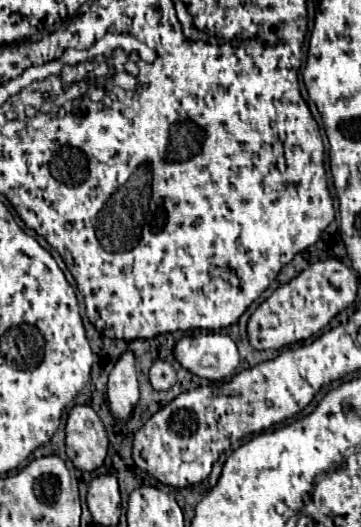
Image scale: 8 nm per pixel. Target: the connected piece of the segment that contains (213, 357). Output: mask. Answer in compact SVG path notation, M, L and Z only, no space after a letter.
M194 333L174 345L176 361L190 373L220 381L230 377L240 363L236 343L222 333Z

